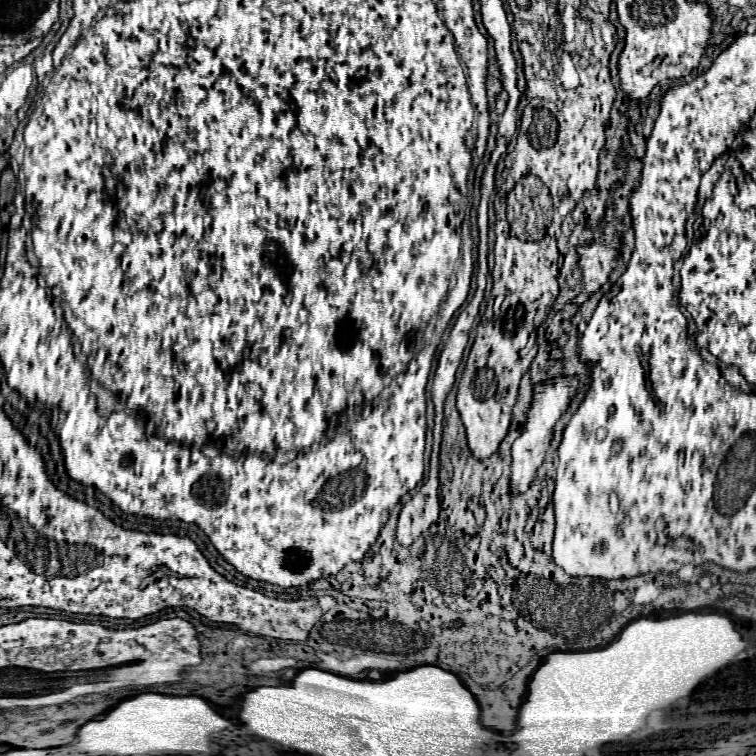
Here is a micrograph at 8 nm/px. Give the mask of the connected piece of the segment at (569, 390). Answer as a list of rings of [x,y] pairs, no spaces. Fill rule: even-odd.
[[[551,377],[547,381],[541,381],[533,387],[533,401],[527,409],[527,421],[521,431],[521,435],[515,439],[511,447],[511,473],[509,473],[509,485],[511,493],[525,493],[531,483],[537,477],[537,469],[545,461],[545,453],[549,451],[549,443],[553,439],[553,427],[559,421],[559,417],[567,411],[571,397],[577,391],[579,377]]]

